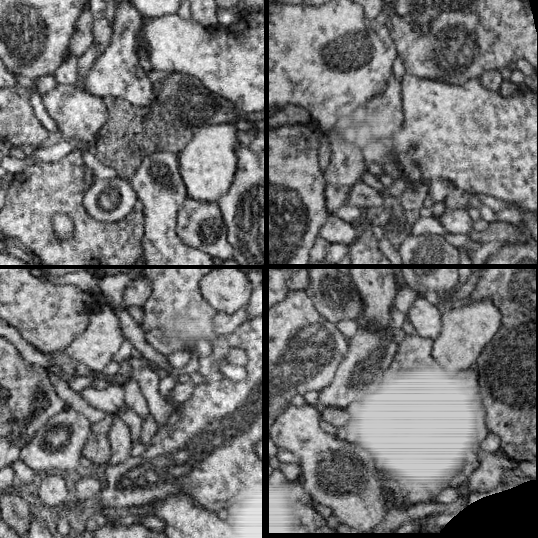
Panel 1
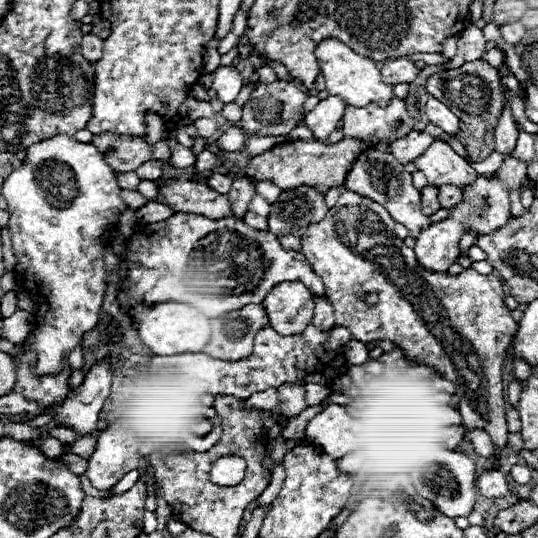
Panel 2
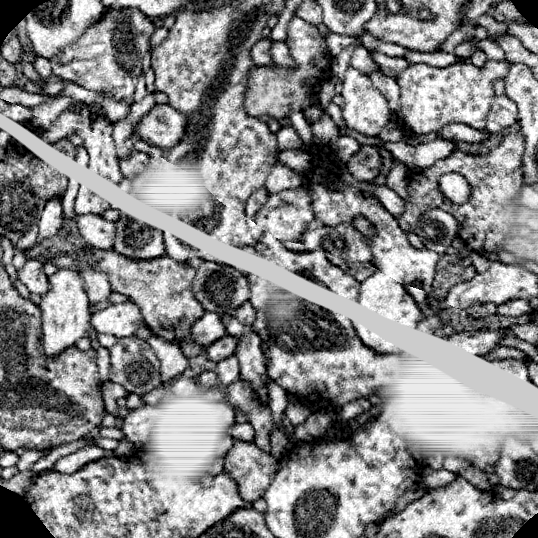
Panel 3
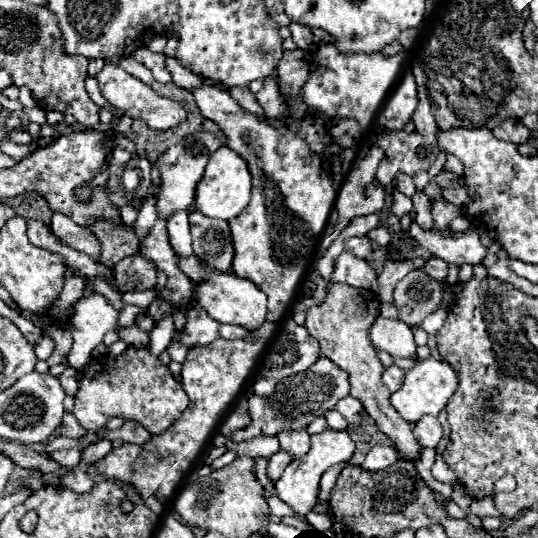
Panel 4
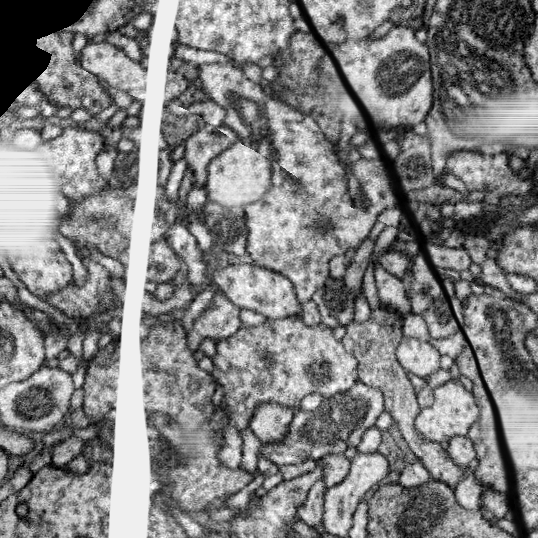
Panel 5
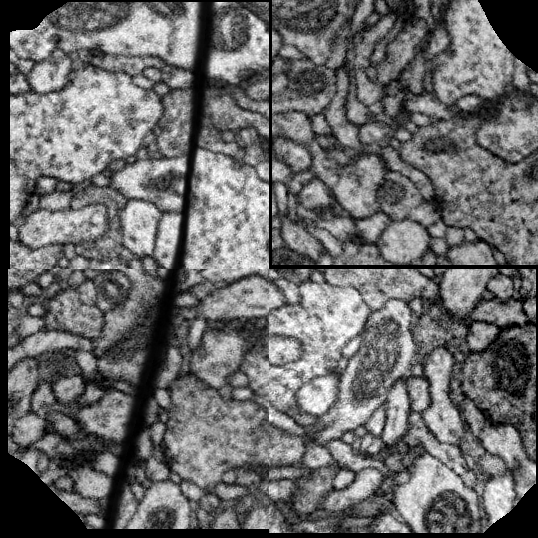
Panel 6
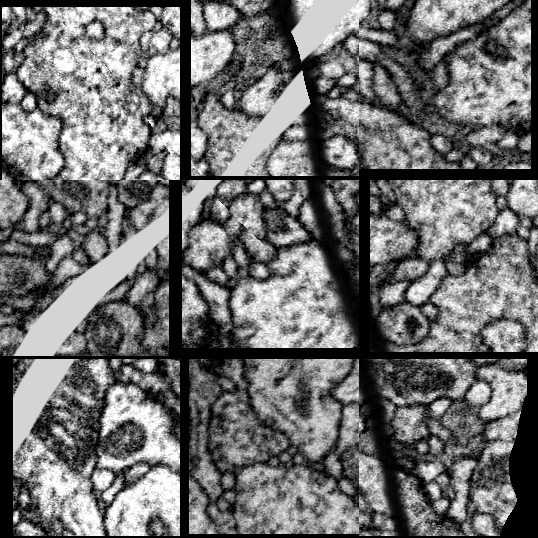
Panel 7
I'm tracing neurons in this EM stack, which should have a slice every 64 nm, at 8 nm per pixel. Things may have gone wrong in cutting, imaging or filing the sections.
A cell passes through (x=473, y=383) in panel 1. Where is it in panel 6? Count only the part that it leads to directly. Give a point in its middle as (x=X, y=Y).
(x=503, y=287)

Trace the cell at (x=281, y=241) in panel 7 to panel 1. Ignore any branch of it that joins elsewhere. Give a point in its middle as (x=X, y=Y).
(x=334, y=294)

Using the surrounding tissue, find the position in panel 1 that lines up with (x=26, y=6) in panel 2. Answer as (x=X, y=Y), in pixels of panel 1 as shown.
(x=527, y=16)

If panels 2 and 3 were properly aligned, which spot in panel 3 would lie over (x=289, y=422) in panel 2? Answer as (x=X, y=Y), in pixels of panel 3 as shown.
(x=382, y=155)

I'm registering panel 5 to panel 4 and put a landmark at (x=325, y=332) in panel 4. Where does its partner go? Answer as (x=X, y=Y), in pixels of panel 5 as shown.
(x=363, y=351)

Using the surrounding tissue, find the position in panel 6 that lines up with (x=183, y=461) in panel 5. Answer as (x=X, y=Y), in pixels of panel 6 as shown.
(x=280, y=484)

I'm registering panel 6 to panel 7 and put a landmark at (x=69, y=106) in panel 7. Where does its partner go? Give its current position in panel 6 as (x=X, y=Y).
(x=522, y=181)

